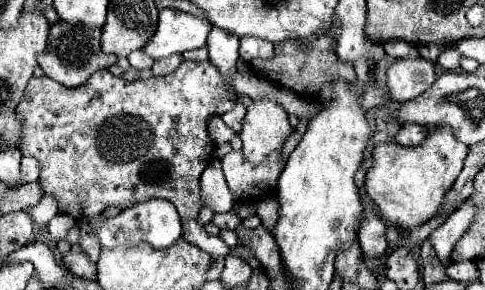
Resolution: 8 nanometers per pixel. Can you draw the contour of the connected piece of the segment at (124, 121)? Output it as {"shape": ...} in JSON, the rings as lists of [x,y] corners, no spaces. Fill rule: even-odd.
{"shape":[[[182,61],[180,69],[176,69],[172,75],[138,79],[134,83],[128,83],[104,69],[92,75],[92,81],[80,89],[64,89],[60,83],[44,75],[32,77],[24,91],[24,99],[16,109],[24,123],[20,151],[22,155],[32,155],[38,159],[42,169],[40,185],[46,193],[52,193],[58,199],[60,211],[86,225],[80,227],[78,245],[92,263],[98,261],[100,245],[90,245],[90,233],[96,235],[96,231],[92,231],[88,225],[96,221],[108,207],[118,207],[124,211],[148,199],[172,201],[182,219],[182,239],[200,247],[212,257],[226,257],[230,249],[224,245],[224,241],[220,237],[210,237],[204,231],[204,225],[198,221],[198,213],[204,207],[200,175],[212,161],[216,149],[208,137],[206,125],[214,115],[216,105],[224,99],[224,83],[220,81],[220,73],[216,73],[208,61]]]}

